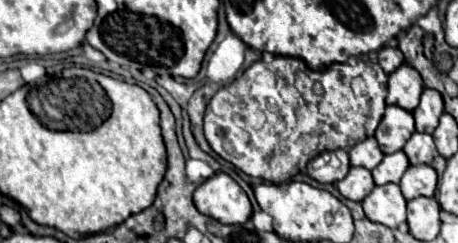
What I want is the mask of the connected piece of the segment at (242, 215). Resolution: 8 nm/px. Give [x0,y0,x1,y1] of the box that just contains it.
[194,173,252,225]

